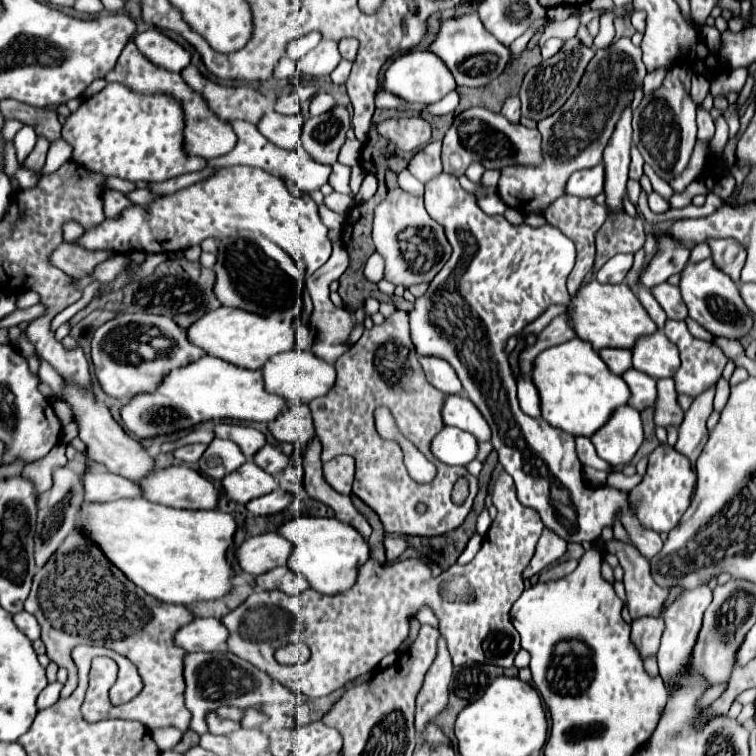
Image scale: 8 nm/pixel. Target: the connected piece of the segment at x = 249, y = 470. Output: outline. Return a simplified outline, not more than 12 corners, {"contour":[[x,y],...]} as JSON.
{"contour":[[246,461],[224,475],[220,487],[244,505],[274,491],[272,475]]}

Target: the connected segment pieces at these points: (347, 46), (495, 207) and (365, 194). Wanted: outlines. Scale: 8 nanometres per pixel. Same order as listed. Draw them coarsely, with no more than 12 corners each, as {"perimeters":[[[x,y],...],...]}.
{"perimeters":[[[346,37],[338,43],[340,55],[348,61],[356,59],[358,39]],[[498,195],[476,199],[486,215],[502,215],[506,205]],[[368,173],[362,181],[356,201],[368,201],[378,189],[378,179]]]}

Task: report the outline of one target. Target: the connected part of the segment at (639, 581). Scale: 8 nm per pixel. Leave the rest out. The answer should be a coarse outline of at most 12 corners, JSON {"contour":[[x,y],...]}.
{"contour":[[604,543],[624,569],[634,619],[662,617],[668,589],[658,587],[634,545]]}

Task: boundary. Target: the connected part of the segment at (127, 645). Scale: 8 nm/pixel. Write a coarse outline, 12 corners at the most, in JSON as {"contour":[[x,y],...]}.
{"contour":[[72,531],[26,599],[46,655],[110,647],[142,675],[114,706],[90,669],[88,723],[190,727],[174,633],[194,617],[138,589]]}

